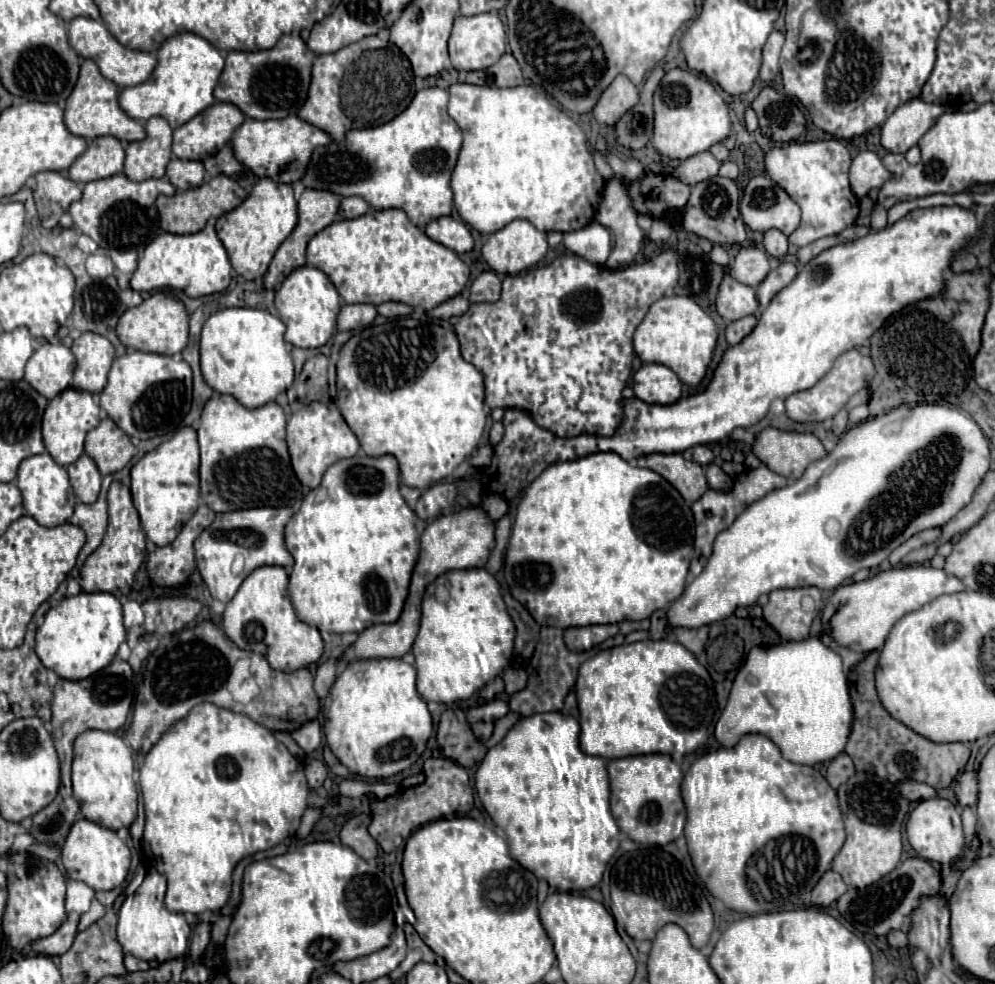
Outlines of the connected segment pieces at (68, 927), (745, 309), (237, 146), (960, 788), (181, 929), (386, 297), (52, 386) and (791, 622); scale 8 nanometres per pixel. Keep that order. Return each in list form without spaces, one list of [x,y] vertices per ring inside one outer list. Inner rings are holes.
[[[69,913],[67,921],[53,935],[37,939],[37,941],[31,943],[33,953],[49,955],[49,957],[63,955],[73,945],[73,939],[77,935],[77,923],[79,923],[79,915],[77,913]]]
[[[725,275],[719,293],[717,293],[717,311],[719,315],[731,323],[743,319],[747,315],[755,315],[759,309],[757,293],[753,287],[735,281],[731,275]]]
[[[289,115],[285,119],[269,119],[269,121],[253,121],[245,119],[241,129],[233,133],[233,151],[235,157],[247,165],[257,177],[269,177],[277,183],[297,183],[305,177],[307,165],[311,161],[311,153],[319,145],[329,145],[331,137],[299,119],[297,115]]]
[[[961,773],[959,783],[955,787],[957,793],[957,801],[959,805],[975,805],[977,801],[977,777],[975,773]]]
[[[149,871],[145,881],[141,883],[141,887],[133,895],[129,895],[119,909],[117,939],[123,947],[123,951],[131,953],[137,959],[161,961],[163,963],[163,961],[183,957],[185,951],[187,951],[191,927],[181,913],[171,913],[165,907],[165,903],[163,903],[165,887],[167,887],[165,877],[157,871]]]
[[[371,209],[357,219],[333,221],[333,225],[325,227],[309,241],[307,265],[325,271],[345,303],[381,305],[385,301],[397,301],[411,307],[423,307],[425,311],[459,295],[469,281],[469,267],[459,255],[429,239],[423,229],[417,229],[407,219],[403,209]]]
[[[43,343],[25,367],[25,381],[45,399],[53,399],[71,385],[75,357],[63,343]]]
[[[817,587],[775,589],[763,607],[765,621],[787,641],[809,637],[811,621],[821,611],[821,591]]]

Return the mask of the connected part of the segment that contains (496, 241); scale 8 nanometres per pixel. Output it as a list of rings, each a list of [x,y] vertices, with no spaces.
[[[515,219],[511,221],[509,225],[505,225],[503,229],[495,231],[489,235],[489,239],[485,241],[481,253],[483,253],[483,259],[487,261],[487,265],[499,273],[499,275],[515,275],[523,269],[529,269],[533,265],[537,265],[539,261],[545,259],[549,251],[549,245],[547,245],[547,235],[539,229],[535,229],[529,221],[525,219]]]

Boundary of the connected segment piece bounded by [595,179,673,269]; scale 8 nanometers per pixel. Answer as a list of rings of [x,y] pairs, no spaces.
[[[609,179],[607,185],[605,185],[605,193],[603,193],[603,201],[597,209],[597,217],[595,217],[599,223],[603,223],[607,229],[613,231],[615,235],[615,249],[611,253],[611,257],[607,259],[607,267],[609,269],[621,269],[621,267],[629,267],[635,259],[635,255],[641,251],[641,245],[645,243],[645,237],[649,237],[651,241],[665,241],[669,239],[669,235],[673,233],[673,227],[665,221],[665,219],[655,219],[655,225],[649,229],[649,231],[643,231],[639,225],[637,225],[637,217],[635,217],[635,209],[633,209],[633,203],[631,203],[631,197],[629,197],[629,191],[625,189],[625,185],[619,181],[619,179]]]

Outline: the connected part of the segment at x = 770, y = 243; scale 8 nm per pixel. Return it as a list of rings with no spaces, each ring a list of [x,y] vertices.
[[[775,229],[769,233],[763,233],[763,243],[767,253],[775,259],[775,267],[781,265],[781,259],[787,255],[787,237],[783,233],[777,233]]]

